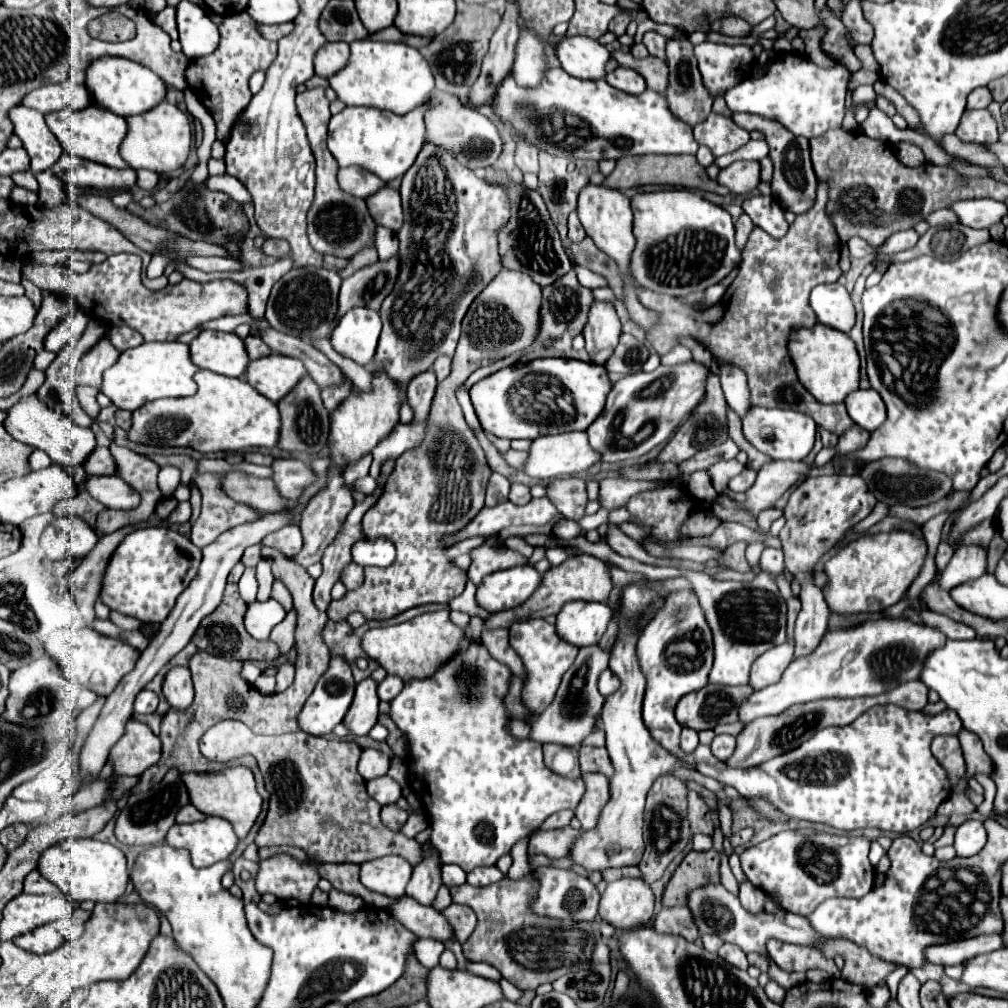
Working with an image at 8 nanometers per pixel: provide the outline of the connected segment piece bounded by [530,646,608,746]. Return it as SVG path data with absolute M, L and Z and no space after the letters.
M598 646L582 648L576 662L570 666L570 670L564 674L562 684L556 692L556 698L552 704L538 714L538 718L532 722L532 734L530 738L546 744L562 744L562 746L580 746L586 736L590 736L598 724L600 710L604 706L604 696L598 692L596 682L602 670L608 668L608 654L602 652Z

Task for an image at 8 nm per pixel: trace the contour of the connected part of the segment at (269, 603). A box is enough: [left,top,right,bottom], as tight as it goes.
[244,598,286,642]

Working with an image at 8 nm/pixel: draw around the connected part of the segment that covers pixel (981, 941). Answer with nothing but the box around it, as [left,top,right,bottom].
[926,934,1002,964]

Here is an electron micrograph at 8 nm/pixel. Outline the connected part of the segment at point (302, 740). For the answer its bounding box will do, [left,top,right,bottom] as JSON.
[200,720,422,866]

